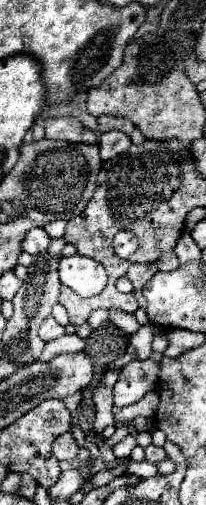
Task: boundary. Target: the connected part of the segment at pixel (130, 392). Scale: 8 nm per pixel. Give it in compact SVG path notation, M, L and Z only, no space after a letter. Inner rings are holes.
M134 359L120 371L120 379L114 385L114 405L126 407L140 401L148 391L156 389L160 365L146 359Z

